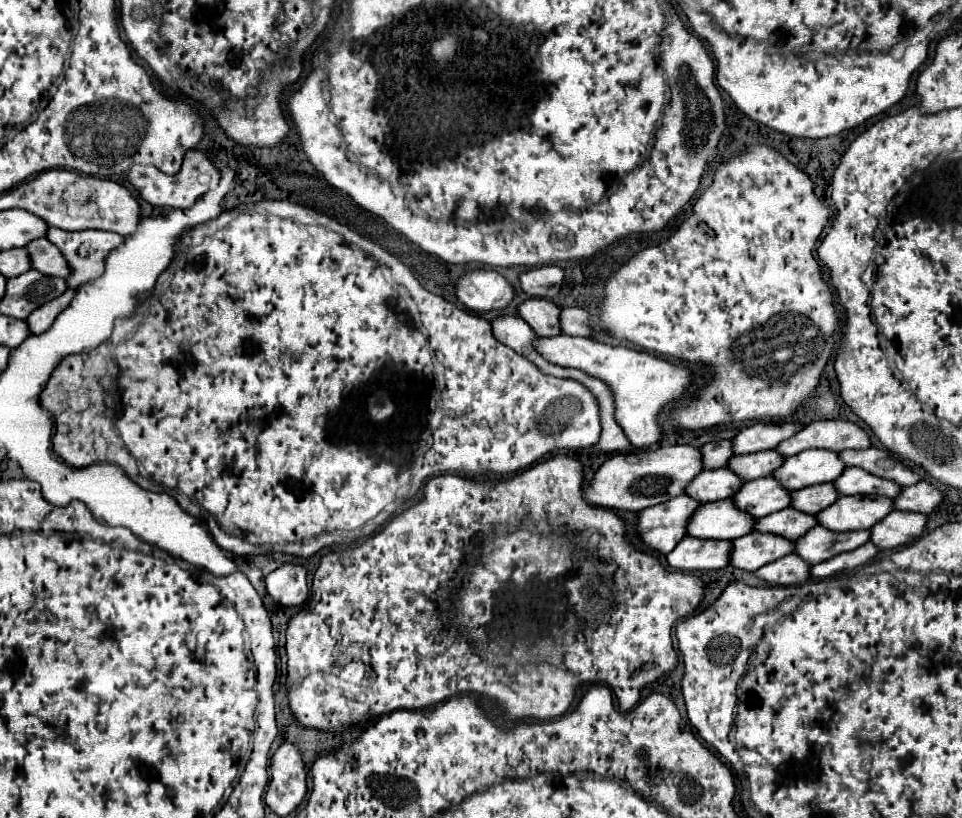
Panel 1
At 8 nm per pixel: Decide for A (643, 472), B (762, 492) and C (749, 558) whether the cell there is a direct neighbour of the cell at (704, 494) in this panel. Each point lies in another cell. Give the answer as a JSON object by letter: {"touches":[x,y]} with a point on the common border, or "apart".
{"A":{"touches":[692,481]},"B":{"touches":[739,489]},"C":"apart"}

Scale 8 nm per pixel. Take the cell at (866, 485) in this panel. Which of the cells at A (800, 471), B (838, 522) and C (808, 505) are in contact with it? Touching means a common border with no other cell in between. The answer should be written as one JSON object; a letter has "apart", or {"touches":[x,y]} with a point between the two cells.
{"A":{"touches":[840,474]},"B":{"touches":[867,495]},"C":{"touches":[836,488]}}

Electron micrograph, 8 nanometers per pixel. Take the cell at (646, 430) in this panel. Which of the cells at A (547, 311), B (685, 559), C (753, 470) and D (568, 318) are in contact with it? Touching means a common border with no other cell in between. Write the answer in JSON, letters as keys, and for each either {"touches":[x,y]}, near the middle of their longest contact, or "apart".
{"A":{"touches":[550,337]},"B":"apart","C":"apart","D":{"touches":[577,335]}}

